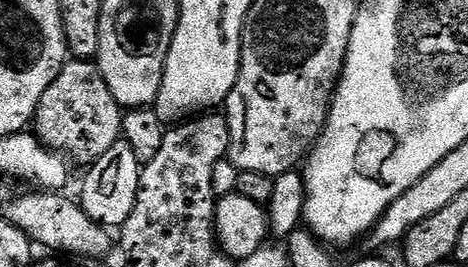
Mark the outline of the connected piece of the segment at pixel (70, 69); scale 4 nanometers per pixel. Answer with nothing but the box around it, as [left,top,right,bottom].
[33,60,124,163]

